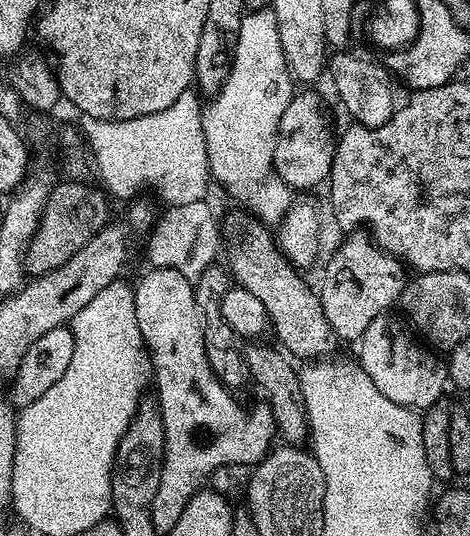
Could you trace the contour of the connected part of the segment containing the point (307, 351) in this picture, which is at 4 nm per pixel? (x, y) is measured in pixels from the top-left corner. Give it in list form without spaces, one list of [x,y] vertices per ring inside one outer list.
[[[237,209],[234,215],[229,215],[223,219],[223,255],[229,258],[227,270],[232,280],[245,291],[251,293],[253,297],[258,297],[264,305],[264,309],[269,314],[269,320],[273,334],[282,344],[279,344],[292,358],[299,358],[300,361],[313,361],[330,356],[333,353],[336,338],[330,329],[326,315],[323,313],[320,296],[305,283],[300,276],[300,272],[288,259],[285,258],[281,248],[278,247],[275,235],[266,224],[252,214],[244,210]]]

